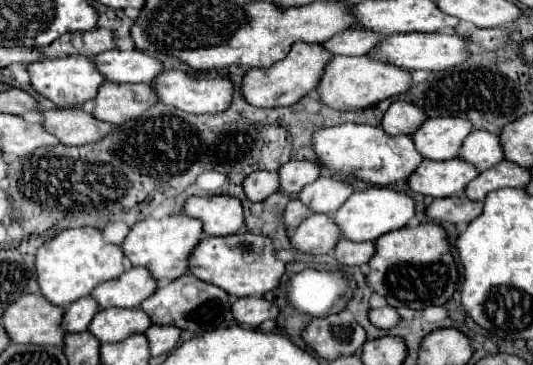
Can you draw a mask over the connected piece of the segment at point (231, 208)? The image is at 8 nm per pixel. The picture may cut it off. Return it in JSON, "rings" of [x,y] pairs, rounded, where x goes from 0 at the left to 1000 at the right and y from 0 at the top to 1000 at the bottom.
{"rings":[[[424,532],[360,537],[345,559],[341,586],[375,597],[383,608],[383,641],[390,647],[443,641],[458,608],[458,564],[450,542]]]}

